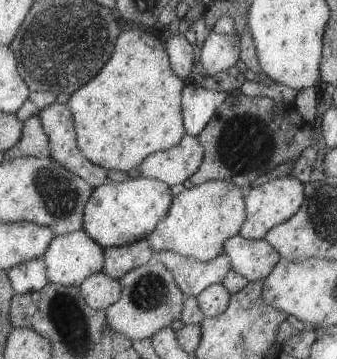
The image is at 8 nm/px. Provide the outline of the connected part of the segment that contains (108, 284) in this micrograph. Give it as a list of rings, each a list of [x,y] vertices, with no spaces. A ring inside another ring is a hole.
[[[101,271],[86,276],[78,289],[80,289],[86,305],[93,310],[105,310],[106,307],[118,301],[121,294],[119,280],[111,278]]]

